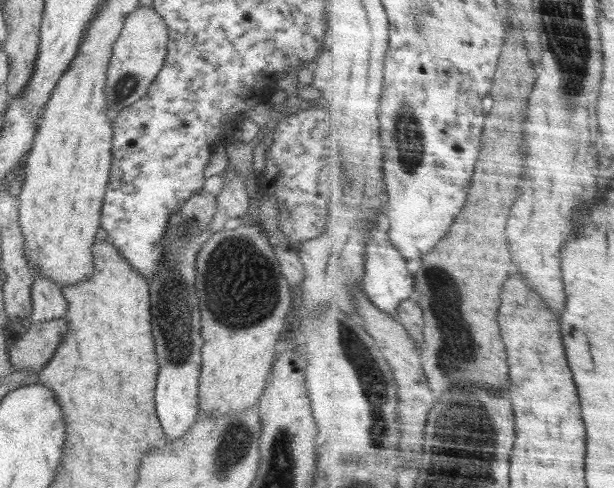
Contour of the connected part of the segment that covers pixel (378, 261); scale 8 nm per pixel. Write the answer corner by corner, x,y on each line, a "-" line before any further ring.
378,227
371,232
371,242
367,245
366,275
363,280
363,287
367,291
369,298
386,313
393,315
396,319
398,308
411,299
415,290
415,276
409,272
409,264
405,260
403,253
391,242
388,232
381,232

